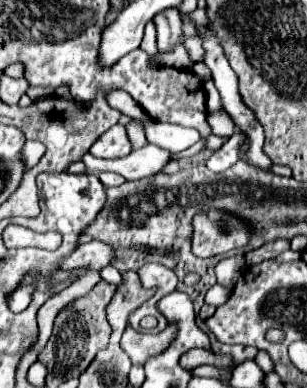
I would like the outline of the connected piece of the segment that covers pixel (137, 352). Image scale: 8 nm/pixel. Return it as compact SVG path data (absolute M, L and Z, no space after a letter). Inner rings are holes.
M127 327L121 339L121 347L127 351L133 363L145 363L145 359L149 355L157 355L157 351L161 351L169 339L173 339L173 327L167 327L161 335L143 335Z

